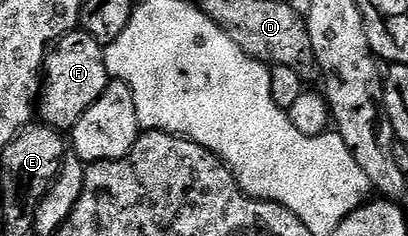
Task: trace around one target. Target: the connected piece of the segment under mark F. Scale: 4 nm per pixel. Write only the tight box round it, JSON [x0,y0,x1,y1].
[36,33,107,131]

